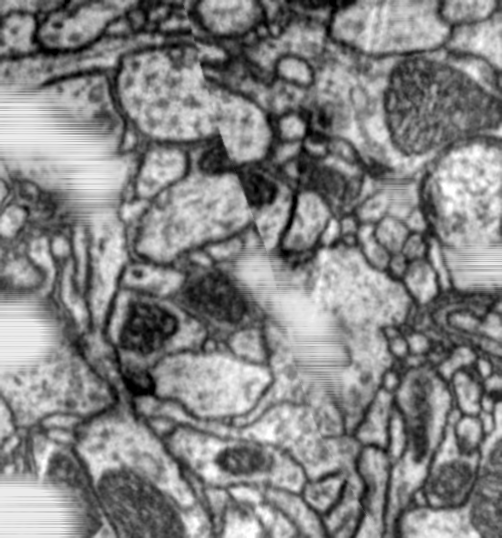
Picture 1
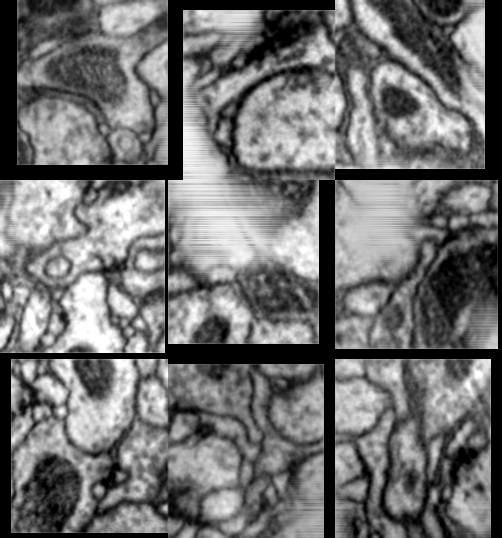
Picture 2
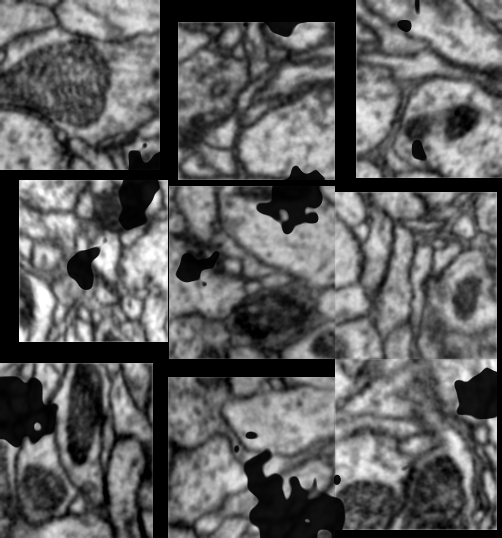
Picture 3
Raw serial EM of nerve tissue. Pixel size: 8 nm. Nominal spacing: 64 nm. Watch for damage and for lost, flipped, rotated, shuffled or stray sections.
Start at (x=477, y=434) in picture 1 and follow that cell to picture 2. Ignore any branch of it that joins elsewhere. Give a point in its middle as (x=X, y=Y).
(x=47, y=390)

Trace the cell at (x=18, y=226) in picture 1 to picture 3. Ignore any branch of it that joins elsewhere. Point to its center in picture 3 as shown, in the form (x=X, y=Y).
(x=464, y=228)

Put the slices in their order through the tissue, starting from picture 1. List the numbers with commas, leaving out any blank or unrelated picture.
1, 3, 2

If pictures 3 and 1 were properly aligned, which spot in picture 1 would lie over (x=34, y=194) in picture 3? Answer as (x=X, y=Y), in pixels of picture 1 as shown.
(x=478, y=237)

